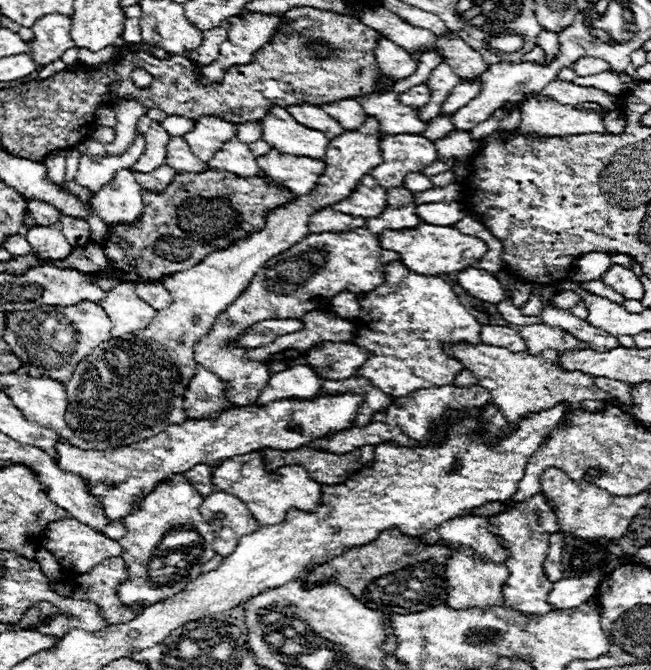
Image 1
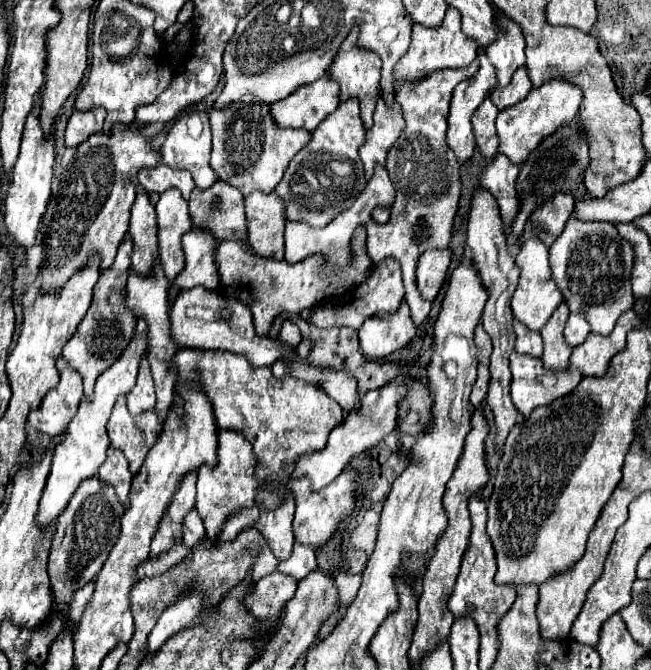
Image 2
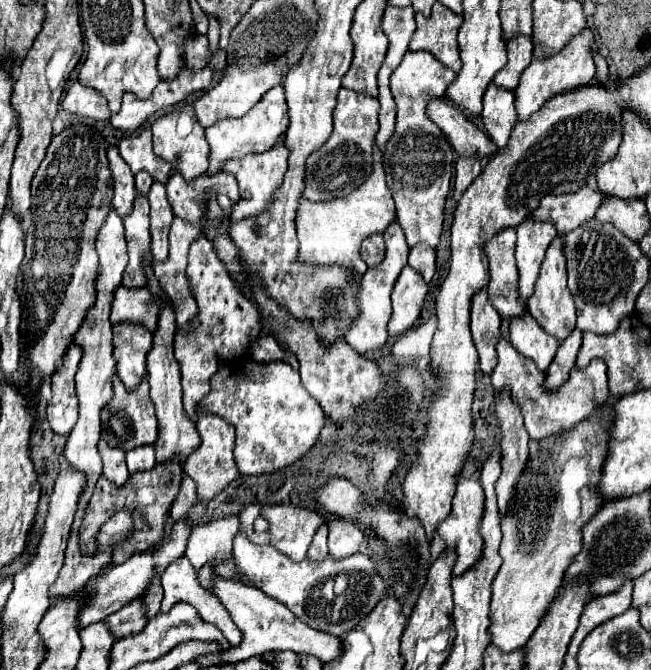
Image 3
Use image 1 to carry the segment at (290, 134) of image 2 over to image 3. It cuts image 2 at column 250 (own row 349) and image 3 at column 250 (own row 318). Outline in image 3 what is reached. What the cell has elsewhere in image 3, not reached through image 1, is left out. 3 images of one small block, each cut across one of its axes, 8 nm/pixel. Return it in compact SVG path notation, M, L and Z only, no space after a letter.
M284 144L274 146L274 150L268 150L264 154L246 154L244 158L238 160L228 160L222 164L222 170L236 176L238 186L240 186L240 200L234 204L234 212L232 212L232 222L238 222L246 216L254 216L260 214L262 210L266 210L272 192L282 184L284 172L288 168L288 154L290 150Z

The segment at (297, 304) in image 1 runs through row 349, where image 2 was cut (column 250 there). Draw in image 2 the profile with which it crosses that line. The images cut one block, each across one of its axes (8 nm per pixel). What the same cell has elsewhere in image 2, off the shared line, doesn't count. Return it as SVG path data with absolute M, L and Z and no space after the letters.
M254 192L246 196L246 218L252 250L264 258L284 260L284 200L274 192Z

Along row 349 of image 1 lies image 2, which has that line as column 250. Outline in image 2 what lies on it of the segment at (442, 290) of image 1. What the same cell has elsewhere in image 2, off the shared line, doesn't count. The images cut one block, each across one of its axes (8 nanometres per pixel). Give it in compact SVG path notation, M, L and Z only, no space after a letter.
M184 348L174 354L174 366L176 384L204 388L218 428L236 428L252 444L258 458L254 478L260 484L286 484L294 458L298 454L308 454L310 450L322 450L330 430L344 418L340 404L326 392L294 376L276 380L270 368L254 368L240 354Z

